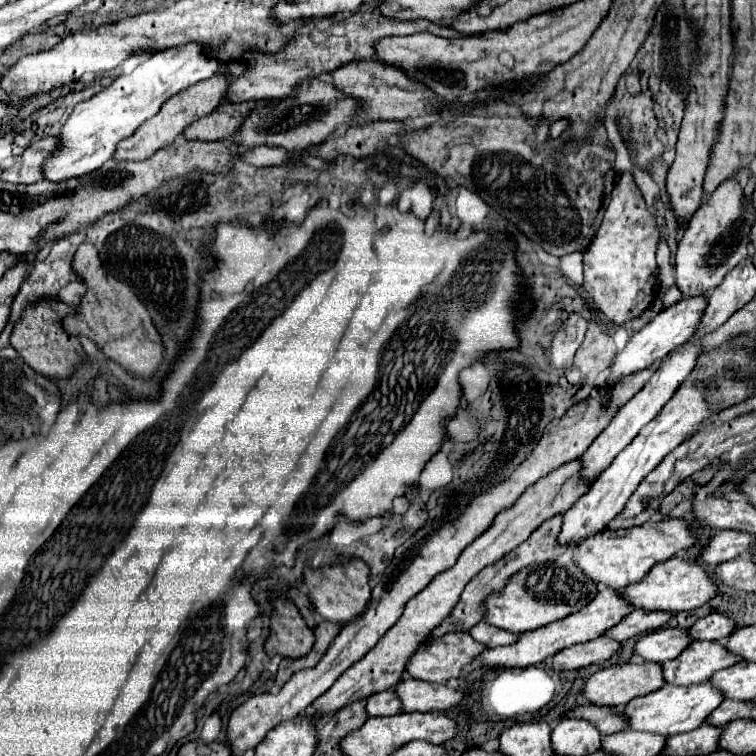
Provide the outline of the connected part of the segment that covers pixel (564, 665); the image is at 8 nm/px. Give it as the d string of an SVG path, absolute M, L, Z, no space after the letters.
M601 636L593 642L583 642L573 648L567 648L565 652L557 652L557 656L553 656L551 664L553 664L555 672L577 670L577 668L591 666L591 664L603 664L613 654L617 654L619 648L621 648L621 642L617 642L609 636Z

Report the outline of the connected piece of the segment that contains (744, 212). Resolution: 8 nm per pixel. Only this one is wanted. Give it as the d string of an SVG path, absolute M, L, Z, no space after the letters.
M737 180L721 184L709 200L703 200L697 216L689 222L683 238L679 240L675 258L675 284L683 298L705 296L709 290L717 288L721 280L751 252L749 248L749 228L753 224L753 206L743 208L743 188Z

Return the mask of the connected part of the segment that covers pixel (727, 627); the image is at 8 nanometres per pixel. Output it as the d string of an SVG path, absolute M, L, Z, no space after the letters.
M713 612L713 614L697 620L697 624L689 630L689 634L695 636L697 640L701 638L701 640L721 640L721 642L725 642L735 630L737 630L737 624L731 618L727 618L719 612Z

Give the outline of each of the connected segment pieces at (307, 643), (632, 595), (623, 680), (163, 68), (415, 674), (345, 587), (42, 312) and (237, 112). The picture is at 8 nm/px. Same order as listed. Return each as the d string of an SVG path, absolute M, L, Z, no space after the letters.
M285 598L275 602L275 614L271 618L271 636L265 644L267 656L301 658L311 652L315 636L305 624L297 606Z
M673 558L663 564L655 564L651 568L649 576L645 576L645 580L641 580L641 584L631 584L623 592L625 592L625 598L629 598L635 608L665 610L671 614L701 608L703 604L707 604L709 600L713 600L719 594L717 584L709 576L709 572L701 564L689 562L683 558Z
M625 662L625 664L615 664L611 668L603 668L603 670L597 670L585 684L585 696L589 702L593 704L599 704L599 706L617 706L617 708L623 708L627 706L633 698L637 696L645 696L649 692L655 692L657 688L661 688L665 684L665 678L663 678L663 670L661 670L661 664L657 662L643 662L643 664L637 664L637 662Z
M185 44L157 52L129 76L115 78L111 86L73 108L67 122L57 132L55 152L43 164L43 178L49 182L65 182L99 170L109 158L113 158L117 142L131 136L145 120L153 118L165 100L201 80L211 78L221 64L223 60L207 58L203 54L203 46Z
M453 632L449 636L441 636L441 640L433 640L429 648L425 648L429 640L421 644L417 656L409 660L407 672L415 680L445 684L451 678L461 678L463 670L473 664L473 660L485 650L483 644L473 640L467 632Z
M353 558L345 564L335 564L323 570L305 570L305 584L309 590L309 598L317 610L317 614L321 614L325 620L335 622L335 624L349 624L355 618L359 618L367 604L371 602L371 586L369 586L369 566L359 560Z
M37 298L33 302L29 302L23 312L21 318L15 322L9 344L19 352L19 356L39 374L47 376L47 378L67 378L71 376L73 368L81 362L85 362L85 352L79 344L77 338L69 336L63 326L61 326L61 318L65 314L73 314L73 308L67 306L65 302L61 302L59 298Z
M221 102L209 116L199 118L197 122L189 124L181 136L185 140L201 140L201 142L215 142L223 138L231 138L233 132L237 132L237 124L245 120L249 114L249 108L253 108L253 102Z

